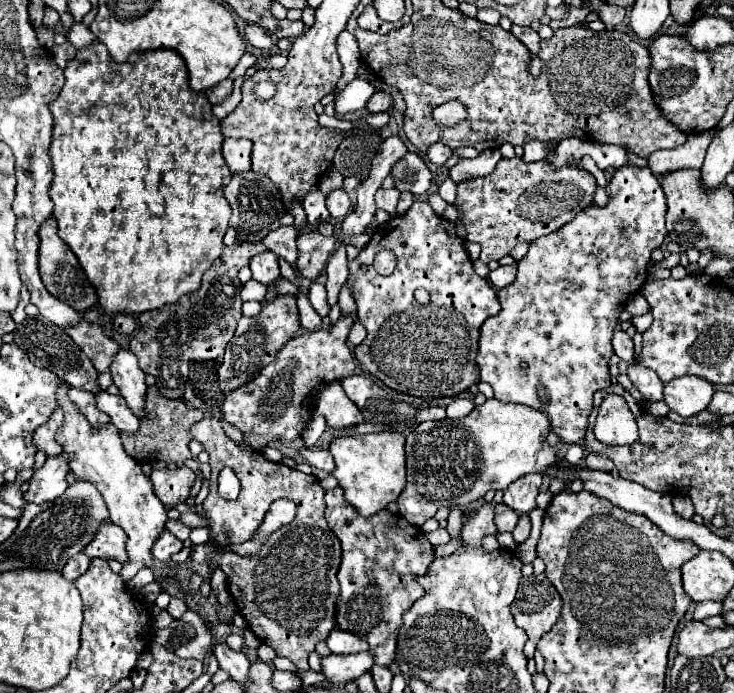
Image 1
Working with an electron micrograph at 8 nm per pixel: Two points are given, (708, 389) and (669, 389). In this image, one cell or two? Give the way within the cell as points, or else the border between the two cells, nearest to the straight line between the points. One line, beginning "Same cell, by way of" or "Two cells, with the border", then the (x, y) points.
Same cell, by way of (684, 395)

